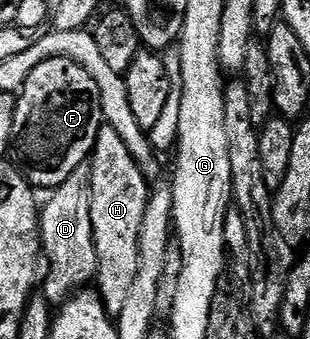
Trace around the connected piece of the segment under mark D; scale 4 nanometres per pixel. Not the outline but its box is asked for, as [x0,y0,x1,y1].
[40,166,98,305]

